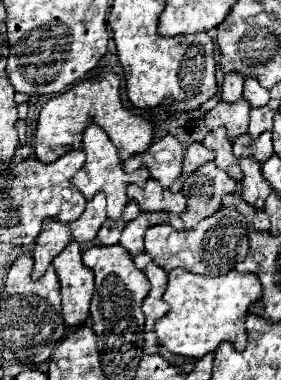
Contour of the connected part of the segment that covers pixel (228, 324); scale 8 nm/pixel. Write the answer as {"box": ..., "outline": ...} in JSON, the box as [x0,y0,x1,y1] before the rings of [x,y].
{"box":[154,269,260,359],"outline":[[[172,269],[168,273],[168,287],[162,297],[170,305],[170,311],[154,325],[154,333],[160,345],[170,353],[198,359],[216,351],[222,341],[234,343],[234,347],[240,351],[246,347],[248,335],[244,329],[244,319],[248,307],[260,299],[260,281],[252,273],[238,271],[230,271],[218,277],[204,277],[184,269]]]}

